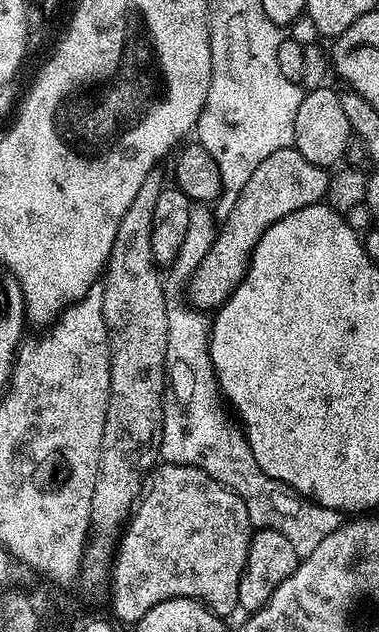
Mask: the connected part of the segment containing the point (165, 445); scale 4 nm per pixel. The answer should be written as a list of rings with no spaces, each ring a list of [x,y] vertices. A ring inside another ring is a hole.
[[[207,204],[192,205],[189,228],[185,231],[185,240],[181,240],[181,252],[165,274],[165,289],[171,297],[167,300],[167,384],[159,456],[163,462],[204,470],[209,476],[213,476],[213,480],[228,486],[245,504],[252,527],[281,532],[281,536],[286,536],[293,543],[293,548],[297,548],[300,559],[304,559],[309,556],[309,552],[313,552],[313,548],[321,544],[321,540],[325,540],[325,536],[338,529],[341,525],[340,511],[325,508],[306,498],[304,494],[297,493],[280,478],[270,478],[268,474],[261,472],[257,460],[253,460],[253,452],[246,436],[221,401],[219,382],[211,363],[211,322],[208,315],[195,309],[182,297],[175,298],[175,293],[178,290],[180,293],[181,287],[190,282],[193,272],[197,272],[197,264],[205,260],[216,233],[217,219],[212,207]]]

